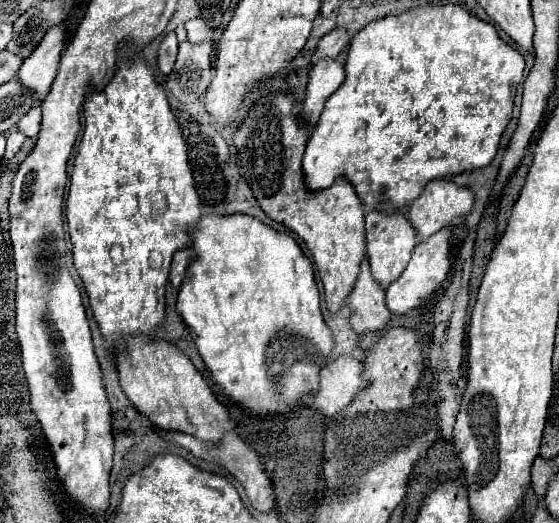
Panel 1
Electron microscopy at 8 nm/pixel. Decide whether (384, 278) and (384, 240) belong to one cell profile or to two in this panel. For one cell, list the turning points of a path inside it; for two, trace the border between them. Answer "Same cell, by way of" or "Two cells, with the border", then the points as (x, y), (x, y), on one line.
Same cell, by way of (375, 259)

